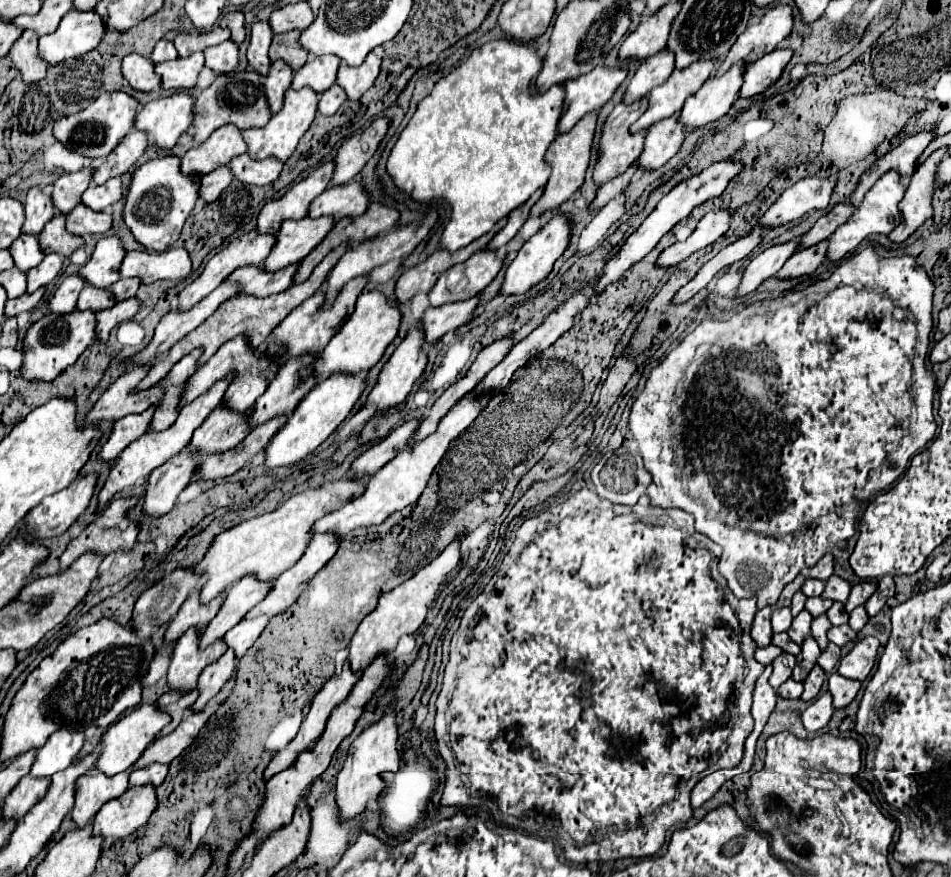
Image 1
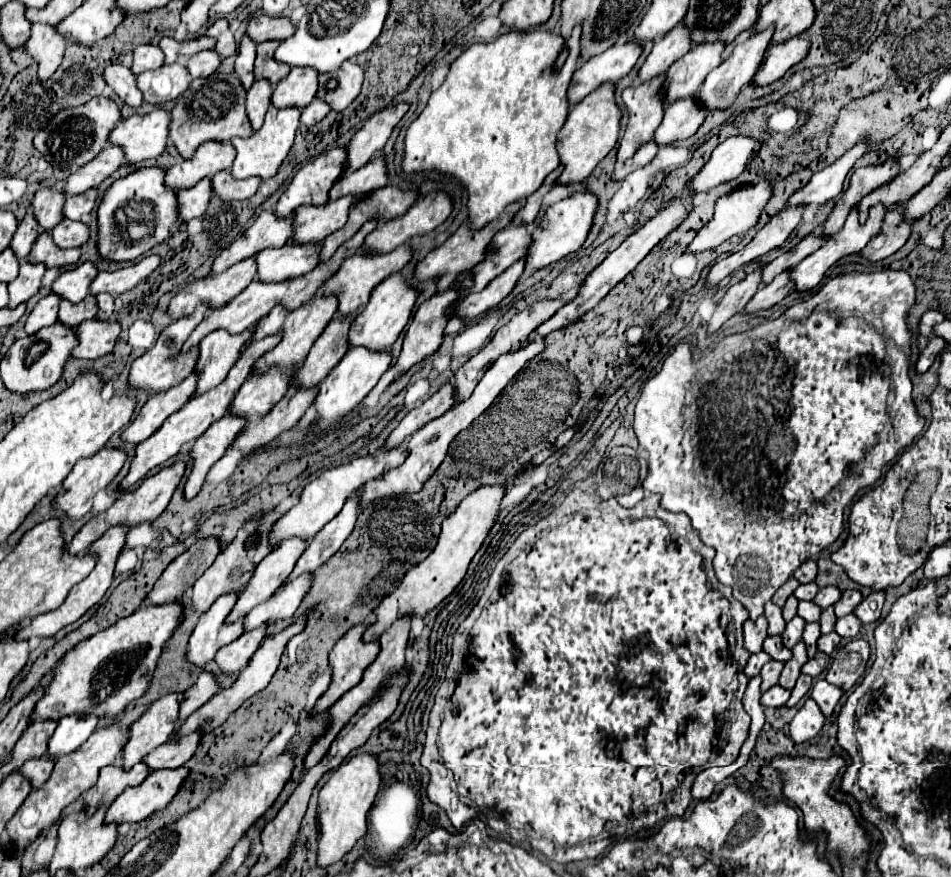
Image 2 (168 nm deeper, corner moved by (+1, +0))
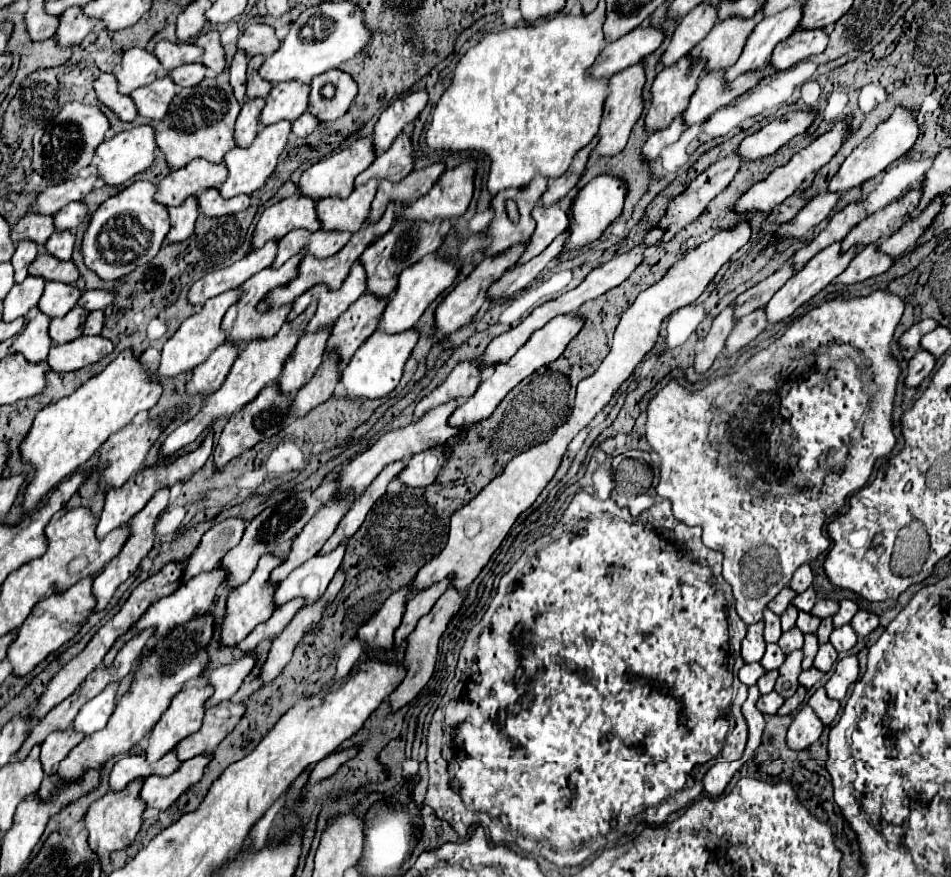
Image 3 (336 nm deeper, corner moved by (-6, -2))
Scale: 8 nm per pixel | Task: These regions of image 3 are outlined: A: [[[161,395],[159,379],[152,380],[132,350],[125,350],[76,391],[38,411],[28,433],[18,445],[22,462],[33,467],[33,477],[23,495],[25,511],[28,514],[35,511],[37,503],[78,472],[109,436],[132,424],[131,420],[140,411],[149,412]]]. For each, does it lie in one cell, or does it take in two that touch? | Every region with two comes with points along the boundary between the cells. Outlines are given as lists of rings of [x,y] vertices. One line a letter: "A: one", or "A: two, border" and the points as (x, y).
A: one

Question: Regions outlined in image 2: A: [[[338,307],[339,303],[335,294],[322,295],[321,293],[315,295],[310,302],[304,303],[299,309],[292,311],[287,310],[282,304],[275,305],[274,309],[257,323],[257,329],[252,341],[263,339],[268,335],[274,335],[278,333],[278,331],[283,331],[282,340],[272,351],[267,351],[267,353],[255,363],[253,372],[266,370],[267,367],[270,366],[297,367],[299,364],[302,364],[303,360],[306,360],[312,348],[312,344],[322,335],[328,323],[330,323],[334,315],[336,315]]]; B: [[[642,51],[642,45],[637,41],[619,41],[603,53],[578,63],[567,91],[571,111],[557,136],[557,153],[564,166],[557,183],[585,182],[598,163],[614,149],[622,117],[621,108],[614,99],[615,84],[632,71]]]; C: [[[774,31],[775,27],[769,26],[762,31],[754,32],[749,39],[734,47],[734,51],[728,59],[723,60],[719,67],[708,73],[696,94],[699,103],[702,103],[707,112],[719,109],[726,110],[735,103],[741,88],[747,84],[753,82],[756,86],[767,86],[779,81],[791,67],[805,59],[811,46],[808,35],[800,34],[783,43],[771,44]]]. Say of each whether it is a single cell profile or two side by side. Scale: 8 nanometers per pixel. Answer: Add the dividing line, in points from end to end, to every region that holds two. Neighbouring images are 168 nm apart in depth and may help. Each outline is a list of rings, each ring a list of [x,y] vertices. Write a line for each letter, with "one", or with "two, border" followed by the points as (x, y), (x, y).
A: one
B: two, border (614, 84), (611, 81), (602, 82), (592, 92), (571, 106)
C: two, border (771, 44), (764, 52), (762, 61), (752, 77), (753, 81)

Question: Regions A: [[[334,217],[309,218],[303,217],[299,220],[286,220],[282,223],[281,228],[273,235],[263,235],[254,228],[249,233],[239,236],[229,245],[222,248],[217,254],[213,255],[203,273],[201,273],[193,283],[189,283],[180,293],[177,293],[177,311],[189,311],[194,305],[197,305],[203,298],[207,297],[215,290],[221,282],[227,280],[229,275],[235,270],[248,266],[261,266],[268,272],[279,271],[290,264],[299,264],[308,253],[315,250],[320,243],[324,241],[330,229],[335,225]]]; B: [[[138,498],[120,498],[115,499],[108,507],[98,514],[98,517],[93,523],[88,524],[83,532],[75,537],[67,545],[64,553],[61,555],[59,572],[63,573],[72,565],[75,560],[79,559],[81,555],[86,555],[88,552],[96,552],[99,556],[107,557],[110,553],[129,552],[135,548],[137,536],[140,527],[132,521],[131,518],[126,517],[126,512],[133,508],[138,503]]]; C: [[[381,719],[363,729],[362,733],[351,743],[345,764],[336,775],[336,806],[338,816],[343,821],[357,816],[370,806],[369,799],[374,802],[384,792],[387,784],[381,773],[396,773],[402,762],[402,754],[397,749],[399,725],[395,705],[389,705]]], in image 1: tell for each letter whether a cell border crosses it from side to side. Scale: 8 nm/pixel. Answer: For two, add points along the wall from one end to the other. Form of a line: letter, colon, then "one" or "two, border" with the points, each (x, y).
A: two, border (276, 236), (270, 251), (260, 265)
B: one
C: one

